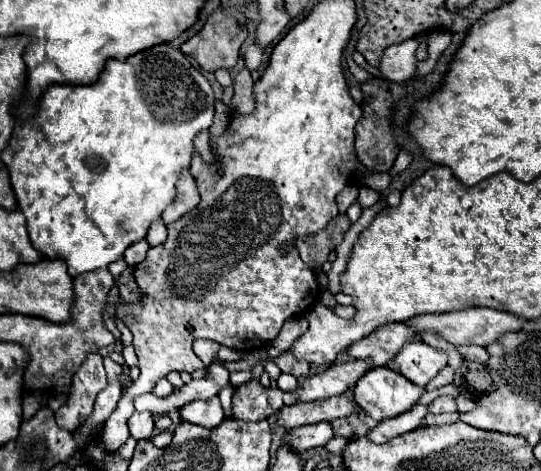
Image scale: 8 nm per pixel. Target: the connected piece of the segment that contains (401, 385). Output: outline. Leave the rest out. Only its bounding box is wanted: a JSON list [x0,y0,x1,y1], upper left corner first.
[354,366,424,420]

